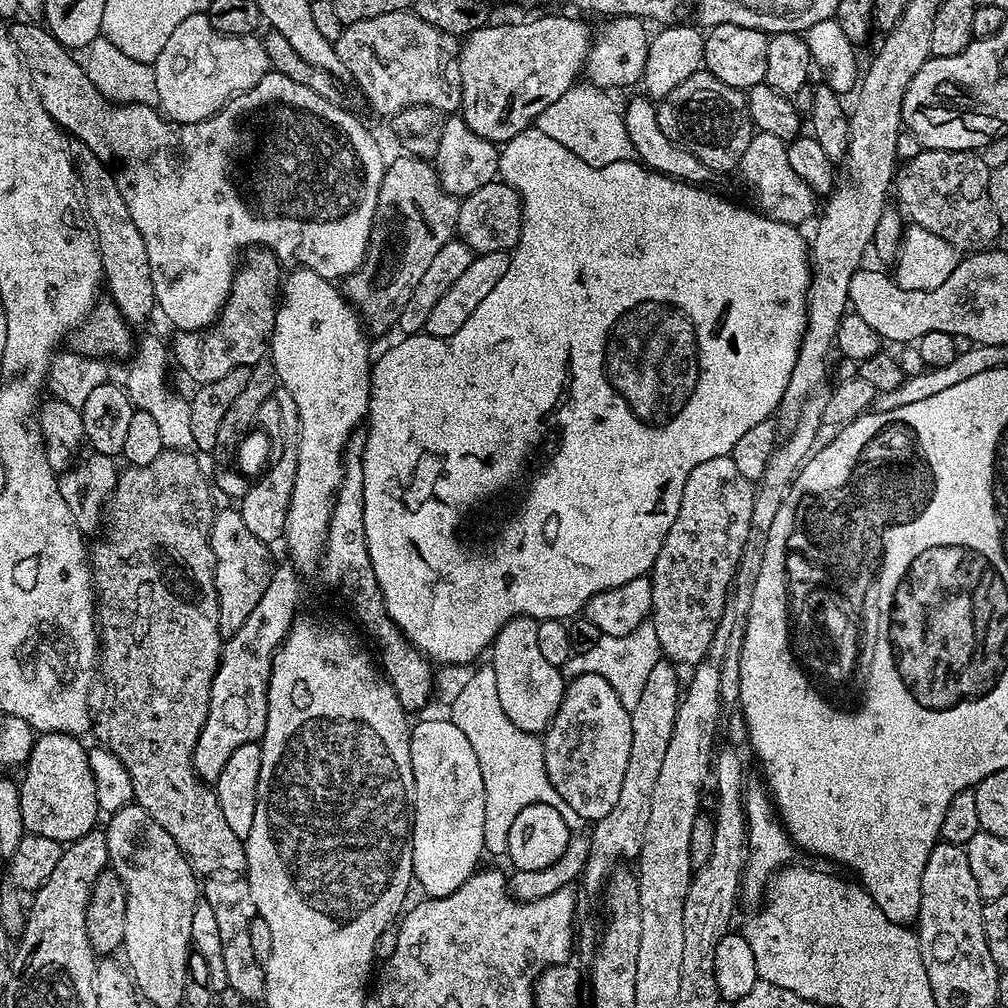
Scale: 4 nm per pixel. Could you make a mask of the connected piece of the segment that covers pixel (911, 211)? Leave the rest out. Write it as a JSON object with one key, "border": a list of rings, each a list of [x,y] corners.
{"border":[[[923,149],[910,161],[897,167],[894,194],[901,202],[907,219],[915,226],[937,234],[960,252],[987,249],[1003,224],[994,210],[989,194],[991,169],[977,151],[942,151]]]}

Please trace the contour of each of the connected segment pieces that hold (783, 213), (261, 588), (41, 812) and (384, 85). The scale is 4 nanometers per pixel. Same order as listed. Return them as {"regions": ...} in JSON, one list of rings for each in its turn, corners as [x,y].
{"regions":[[[[757,131],[753,135],[750,146],[746,146],[746,154],[742,154],[740,159],[738,175],[752,187],[755,207],[770,219],[783,224],[804,226],[808,219],[811,221],[817,215],[816,193],[810,190],[810,186],[806,186],[806,182],[802,182],[802,178],[798,178],[798,174],[794,174],[785,141],[774,138],[774,134]]],[[[221,507],[212,523],[210,546],[216,559],[216,597],[218,598],[218,630],[221,637],[238,634],[242,622],[250,618],[250,610],[258,606],[258,598],[266,594],[266,586],[272,577],[274,561],[269,545],[250,534],[246,522],[242,522],[235,507]]],[[[64,732],[41,733],[35,739],[30,757],[24,766],[24,780],[21,780],[19,785],[21,818],[25,829],[31,835],[69,844],[97,827],[100,809],[97,804],[96,784],[89,764],[87,747],[83,747],[81,742],[81,739]]],[[[415,11],[382,14],[378,18],[366,18],[366,22],[354,22],[345,27],[344,33],[335,40],[336,53],[342,58],[342,66],[346,66],[348,76],[356,79],[358,87],[364,91],[368,104],[385,118],[391,118],[404,108],[414,106],[430,106],[439,112],[452,114],[460,107],[460,86],[448,71],[453,71],[454,61],[458,56],[457,37],[438,30],[438,26],[430,26],[430,22],[422,22]]]]}

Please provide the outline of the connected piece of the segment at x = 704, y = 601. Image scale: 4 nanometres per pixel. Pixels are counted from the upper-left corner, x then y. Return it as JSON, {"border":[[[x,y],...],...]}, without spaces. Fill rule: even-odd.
{"border":[[[731,455],[694,466],[686,478],[678,518],[674,518],[650,573],[650,622],[658,634],[661,653],[677,666],[695,666],[709,659],[710,644],[750,531],[755,497],[753,481],[742,478]]]}

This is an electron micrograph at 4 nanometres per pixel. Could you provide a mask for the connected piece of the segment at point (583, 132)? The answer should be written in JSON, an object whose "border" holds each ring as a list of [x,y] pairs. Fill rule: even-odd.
{"border":[[[590,82],[577,83],[557,102],[542,110],[534,126],[556,142],[561,142],[588,165],[601,168],[611,162],[631,160],[636,156],[635,148],[628,136],[623,111],[611,96]]]}

